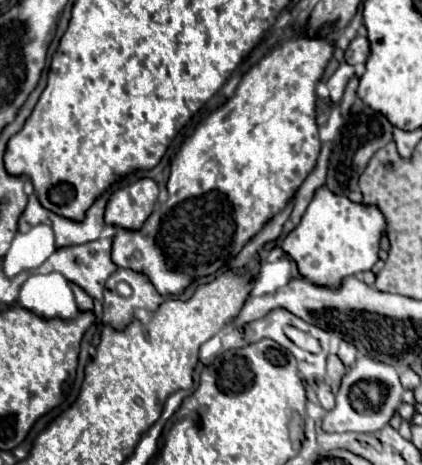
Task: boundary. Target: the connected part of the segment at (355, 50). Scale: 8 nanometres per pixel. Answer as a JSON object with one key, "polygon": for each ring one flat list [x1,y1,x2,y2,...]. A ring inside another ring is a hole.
{"polygon":[[357,36,355,40,351,40,351,44,349,44,347,52,345,52,345,62,355,66,355,64,365,62,367,56,369,56,369,42,367,42,367,38]]}

